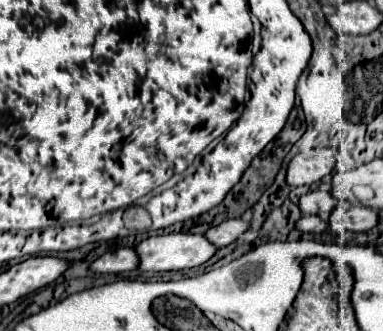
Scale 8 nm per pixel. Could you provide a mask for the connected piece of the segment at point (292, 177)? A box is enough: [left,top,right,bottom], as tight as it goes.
[285,149,335,187]

